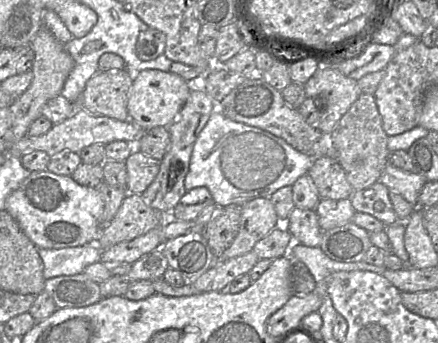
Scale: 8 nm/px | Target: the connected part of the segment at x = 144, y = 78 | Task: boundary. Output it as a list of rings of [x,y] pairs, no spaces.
[[[147,69],[134,73],[133,83],[127,97],[129,119],[144,130],[156,126],[168,127],[179,116],[191,89],[191,83],[171,71]]]

